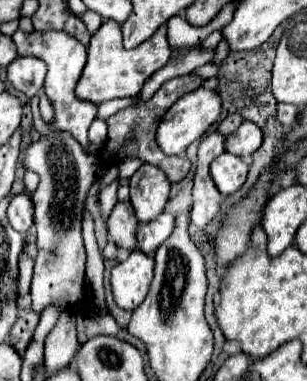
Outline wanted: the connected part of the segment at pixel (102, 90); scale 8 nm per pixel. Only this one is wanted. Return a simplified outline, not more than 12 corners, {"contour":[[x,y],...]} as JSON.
{"contour":[[109,19],[91,37],[77,97],[135,97],[169,61],[167,25],[133,49]]}

